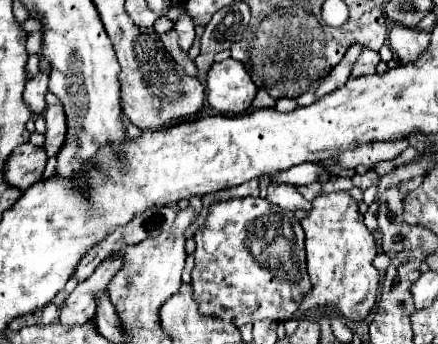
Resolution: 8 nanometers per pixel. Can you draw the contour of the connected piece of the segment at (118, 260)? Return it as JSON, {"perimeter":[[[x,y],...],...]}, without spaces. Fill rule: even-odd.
{"perimeter":[[[121,255],[107,257],[89,279],[79,283],[75,291],[67,297],[63,309],[59,311],[59,321],[63,325],[81,325],[93,319],[97,309],[97,293],[107,289],[107,283],[121,269],[121,263],[123,263]]]}

